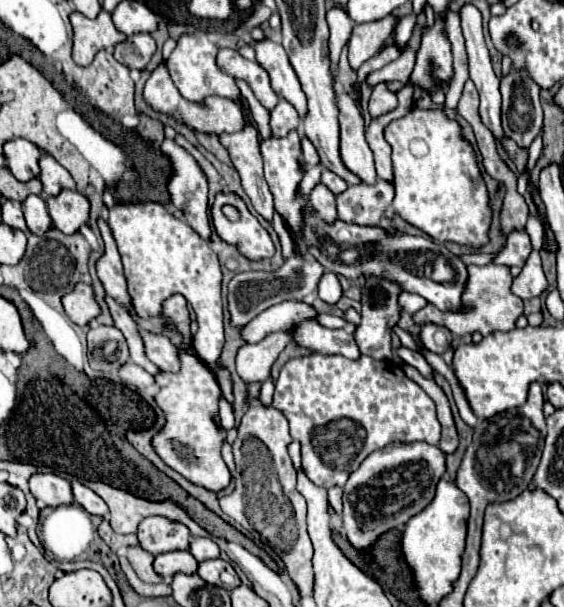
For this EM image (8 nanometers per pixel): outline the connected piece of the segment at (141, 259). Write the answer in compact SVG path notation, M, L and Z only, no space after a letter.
M116 202L116 204L108 206L108 224L112 228L112 234L118 244L118 252L122 256L124 276L126 276L128 292L130 292L136 314L140 318L158 316L162 300L174 292L180 292L196 312L198 332L194 334L194 348L208 366L216 366L216 362L222 354L222 346L224 346L222 298L220 298L222 272L218 266L218 256L210 250L208 242L202 240L174 208L168 208L166 204L160 204L160 202L136 202L136 204Z

